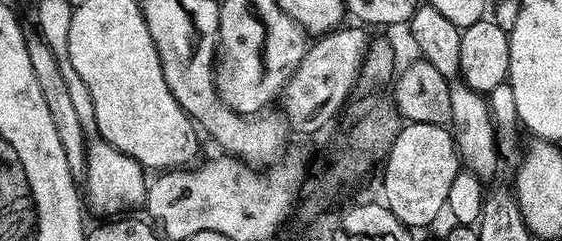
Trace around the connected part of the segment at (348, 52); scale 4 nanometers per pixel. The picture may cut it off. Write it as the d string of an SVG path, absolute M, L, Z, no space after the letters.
M357 24L348 25L321 34L315 40L318 42L315 45L313 42L307 48L304 59L300 61L300 67L296 67L296 71L281 91L280 109L286 124L295 134L320 132L341 111L342 104L349 99L350 92L354 89L354 84L359 84L366 49L372 37L371 34L366 34L369 32L365 28Z

